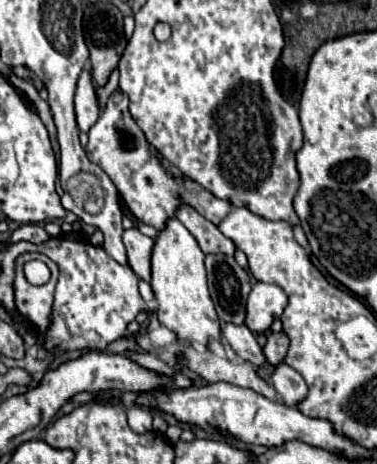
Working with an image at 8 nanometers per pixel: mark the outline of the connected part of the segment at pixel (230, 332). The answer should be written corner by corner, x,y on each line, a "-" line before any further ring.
223,323
221,325
221,335
229,341
233,351
241,357
251,361
253,365
263,365
265,357
261,353
261,347
255,341
255,335
247,329
247,325
233,325
233,323

